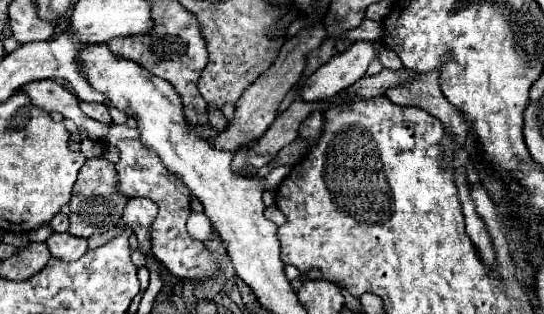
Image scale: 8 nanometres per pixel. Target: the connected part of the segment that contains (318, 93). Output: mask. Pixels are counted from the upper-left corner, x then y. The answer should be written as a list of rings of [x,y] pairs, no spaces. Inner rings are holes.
[[[355,41],[355,43],[351,43],[351,47],[347,47],[343,53],[333,55],[329,63],[325,63],[321,69],[317,69],[317,71],[307,79],[307,83],[303,85],[303,93],[301,93],[303,99],[305,99],[305,101],[319,101],[319,99],[329,99],[329,97],[337,95],[337,93],[343,91],[345,87],[357,83],[357,81],[365,75],[369,63],[371,63],[373,59],[377,59],[377,57],[379,57],[379,61],[383,63],[385,69],[399,69],[399,67],[403,67],[403,63],[401,63],[401,59],[395,55],[395,51],[389,49],[389,47],[385,47],[383,43],[377,43],[377,45],[375,45],[373,41]]]

